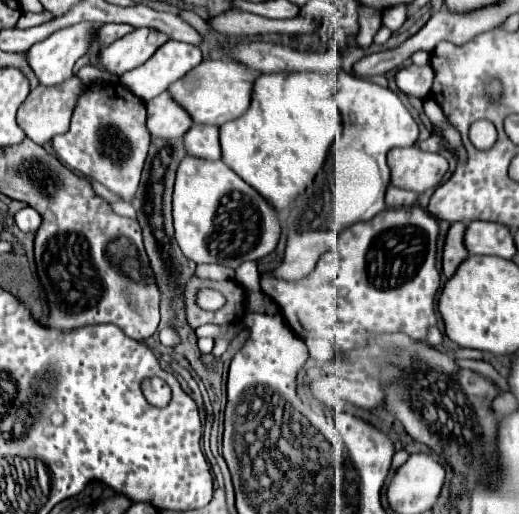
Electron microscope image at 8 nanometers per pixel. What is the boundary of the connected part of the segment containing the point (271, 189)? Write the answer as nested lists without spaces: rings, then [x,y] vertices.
[[[317,72],[309,74],[261,74],[253,86],[253,100],[249,110],[219,128],[219,140],[223,150],[223,162],[243,178],[251,188],[255,188],[277,212],[287,212],[291,202],[305,192],[315,176],[323,170],[327,162],[329,148],[337,136],[343,132],[341,114],[331,96],[331,84]]]

